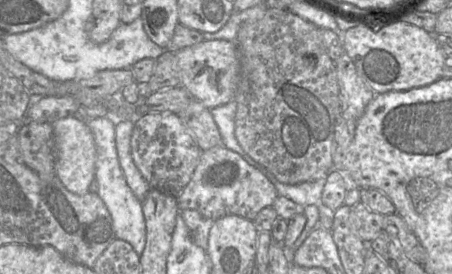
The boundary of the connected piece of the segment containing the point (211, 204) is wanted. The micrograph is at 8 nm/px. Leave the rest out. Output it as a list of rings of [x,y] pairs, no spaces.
[[[222,144],[202,151],[190,182],[176,198],[181,211],[193,209],[213,220],[234,214],[253,221],[263,208],[272,207],[278,196],[273,183],[261,171]]]

